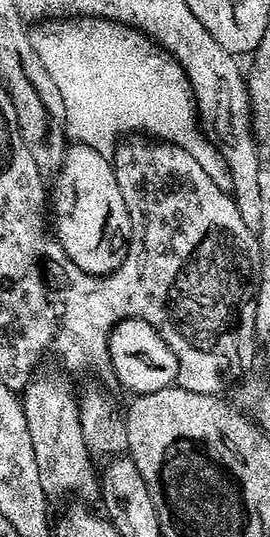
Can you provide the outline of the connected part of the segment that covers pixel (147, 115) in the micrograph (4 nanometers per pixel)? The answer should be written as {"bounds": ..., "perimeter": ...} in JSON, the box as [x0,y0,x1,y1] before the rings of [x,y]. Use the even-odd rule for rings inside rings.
{"bounds":[33,17,233,192],"perimeter":[[[58,17],[53,20],[54,26],[46,30],[43,35],[33,34],[33,42],[40,47],[40,54],[46,61],[52,59],[71,59],[74,63],[95,63],[98,67],[55,67],[48,66],[48,75],[55,82],[56,89],[63,97],[64,110],[67,114],[64,130],[67,136],[73,137],[76,133],[74,127],[74,115],[92,115],[92,111],[100,111],[100,115],[106,115],[106,123],[116,123],[118,136],[125,136],[132,127],[150,127],[153,131],[161,131],[162,135],[171,136],[178,140],[184,153],[208,173],[212,185],[216,185],[222,191],[233,192],[232,177],[224,157],[214,154],[213,148],[194,130],[194,91],[190,87],[190,82],[186,80],[186,75],[179,65],[167,52],[163,51],[149,35],[113,19],[100,19],[97,17]],[[110,59],[110,67],[102,67]]]}

